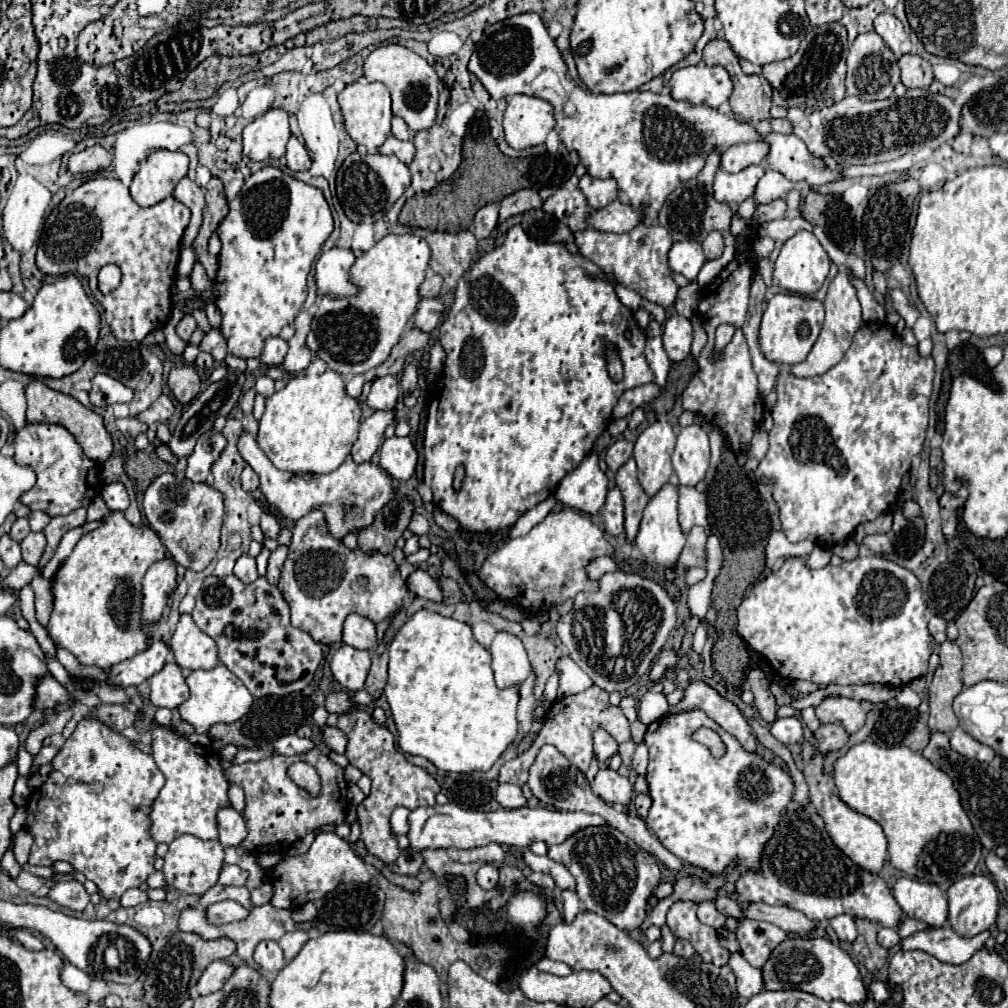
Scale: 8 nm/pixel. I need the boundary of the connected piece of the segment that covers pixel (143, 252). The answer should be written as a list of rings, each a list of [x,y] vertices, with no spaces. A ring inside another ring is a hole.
[[[93,178],[85,184],[81,184],[77,190],[73,190],[47,218],[45,230],[39,242],[37,250],[37,266],[45,274],[81,274],[89,280],[91,292],[95,300],[105,308],[109,324],[113,328],[113,334],[119,340],[127,342],[141,342],[149,332],[163,326],[163,322],[169,318],[171,312],[171,284],[177,274],[177,260],[179,260],[179,244],[181,234],[185,232],[189,224],[191,212],[185,204],[177,202],[173,196],[165,198],[163,202],[141,208],[133,202],[129,196],[129,188],[121,184],[121,180],[111,178]],[[105,264],[117,264],[121,268],[121,284],[109,294],[101,294],[97,288],[97,274]]]

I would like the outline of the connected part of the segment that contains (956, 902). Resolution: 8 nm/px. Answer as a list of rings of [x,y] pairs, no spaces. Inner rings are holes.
[[[977,874],[965,876],[949,886],[947,896],[949,924],[959,936],[973,938],[995,924],[999,892],[989,878]]]

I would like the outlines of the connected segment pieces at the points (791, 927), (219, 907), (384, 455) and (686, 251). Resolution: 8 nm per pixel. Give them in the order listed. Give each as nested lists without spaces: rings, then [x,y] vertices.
[[[749,904],[747,906],[747,918],[771,922],[785,932],[799,934],[801,938],[811,936],[811,932],[817,928],[817,922],[809,920],[803,912],[787,908],[787,906],[769,906],[769,904]]]
[[[223,900],[223,902],[209,906],[207,916],[209,916],[209,922],[213,922],[213,924],[237,922],[237,920],[245,920],[249,916],[249,908],[241,906],[235,900]]]
[[[387,438],[379,450],[381,468],[395,480],[409,480],[415,474],[417,450],[409,438]]]
[[[675,242],[669,250],[669,268],[683,274],[687,280],[695,280],[703,264],[705,254],[697,242]]]

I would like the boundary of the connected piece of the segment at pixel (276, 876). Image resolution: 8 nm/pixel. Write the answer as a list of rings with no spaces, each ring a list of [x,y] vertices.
[[[321,832],[317,834],[315,842],[311,844],[309,852],[301,856],[287,856],[269,872],[269,882],[273,884],[273,898],[271,904],[275,908],[295,910],[311,900],[317,900],[337,888],[343,882],[369,882],[369,870],[365,862],[351,850],[347,840],[341,840],[335,832]]]

